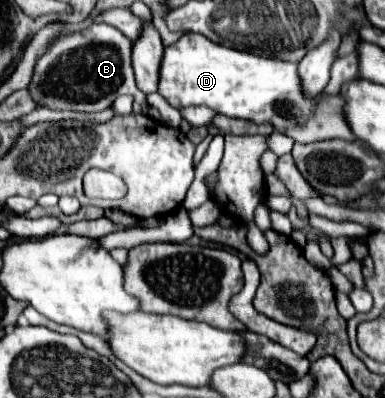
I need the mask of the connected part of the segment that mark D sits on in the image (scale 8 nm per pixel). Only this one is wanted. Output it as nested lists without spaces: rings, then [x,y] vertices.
[[[186,32],[164,50],[158,92],[174,108],[208,106],[228,118],[248,120],[258,126],[272,124],[276,132],[290,136],[298,144],[334,138],[346,142],[358,140],[346,122],[346,98],[342,94],[324,92],[316,98],[308,98],[302,90],[296,62],[226,48],[194,32]]]

